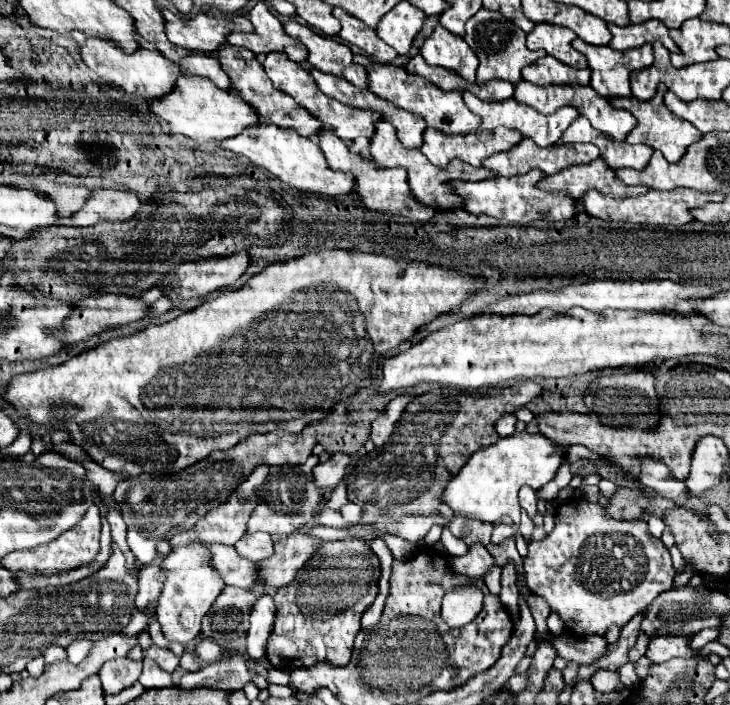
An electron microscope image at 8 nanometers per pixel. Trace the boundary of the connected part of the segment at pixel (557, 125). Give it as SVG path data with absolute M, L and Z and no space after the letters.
M463 92L463 98L465 98L465 104L471 108L471 112L475 112L477 116L481 116L481 120L483 120L481 128L495 130L497 126L505 126L505 128L521 132L523 136L531 138L535 144L539 144L543 148L555 146L557 140L561 138L561 134L565 132L565 128L571 124L571 120L575 120L579 116L577 108L561 108L559 112L555 112L551 116L543 116L543 114L535 112L531 106L519 104L515 98L509 98L509 100L503 100L503 102L483 102L477 96L473 96L471 92Z

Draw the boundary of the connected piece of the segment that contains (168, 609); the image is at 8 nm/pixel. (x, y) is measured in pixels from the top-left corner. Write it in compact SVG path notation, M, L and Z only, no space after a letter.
M205 544L173 548L171 556L163 560L161 570L165 572L165 584L157 604L157 620L167 640L177 640L185 646L199 636L201 620L211 610L211 604L225 584L223 580L219 580L219 574L209 566L209 548Z

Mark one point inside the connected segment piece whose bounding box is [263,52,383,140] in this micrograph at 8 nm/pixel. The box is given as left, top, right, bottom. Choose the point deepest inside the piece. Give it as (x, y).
(288, 76)

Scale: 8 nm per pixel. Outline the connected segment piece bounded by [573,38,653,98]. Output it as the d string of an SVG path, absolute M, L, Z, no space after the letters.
M579 38L573 40L573 48L585 54L591 68L591 86L605 98L631 96L629 76L635 70L649 68L653 64L651 44L617 52L609 46L591 46Z

